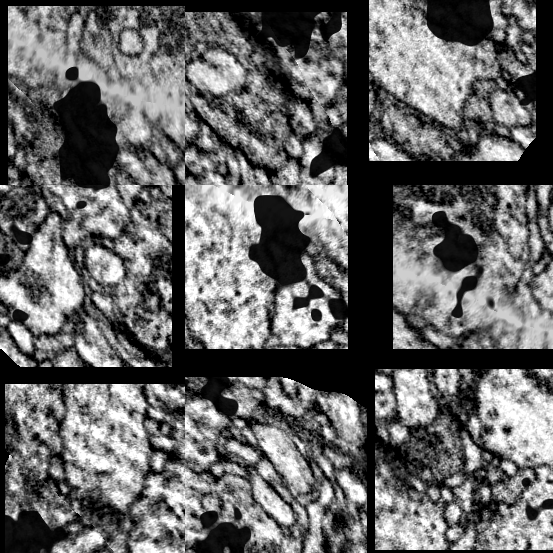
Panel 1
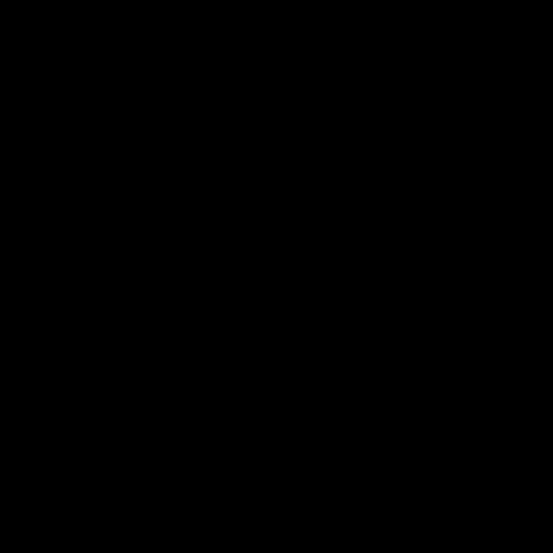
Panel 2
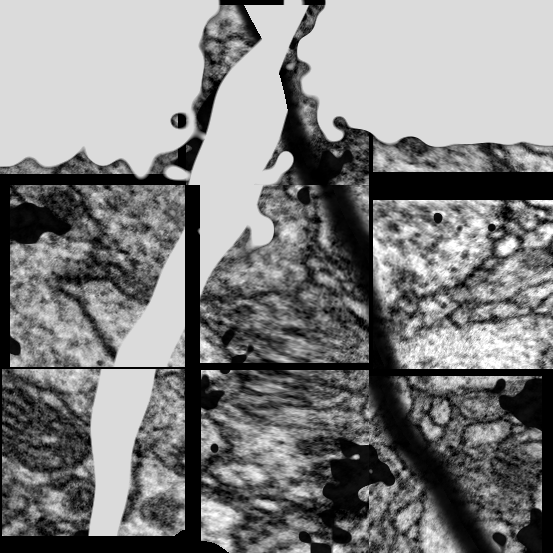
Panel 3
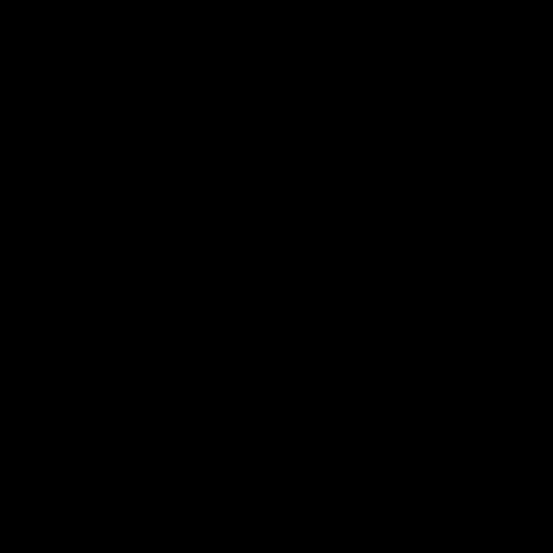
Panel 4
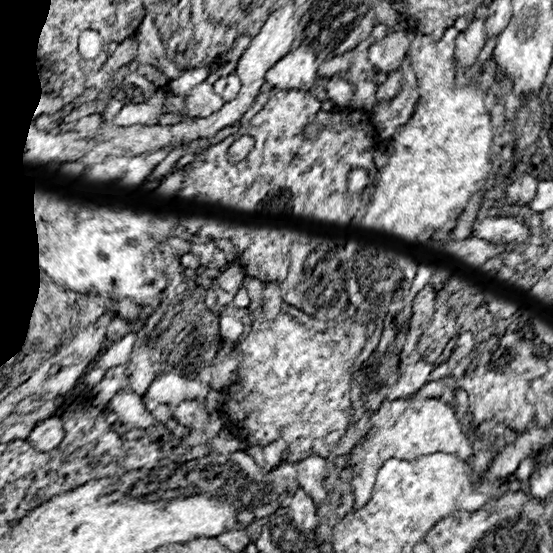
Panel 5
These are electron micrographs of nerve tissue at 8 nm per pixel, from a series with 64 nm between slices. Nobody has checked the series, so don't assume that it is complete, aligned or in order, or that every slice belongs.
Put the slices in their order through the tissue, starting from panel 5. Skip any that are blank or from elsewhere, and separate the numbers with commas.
5, 1, 3

